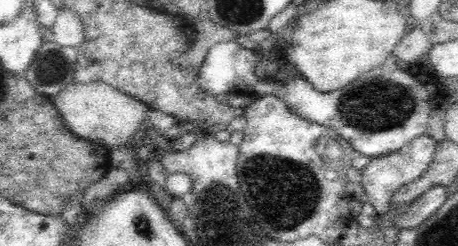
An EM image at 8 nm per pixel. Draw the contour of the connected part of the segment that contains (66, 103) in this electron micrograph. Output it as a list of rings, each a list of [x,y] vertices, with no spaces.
[[[105,82],[68,84],[58,94],[54,94],[51,100],[68,130],[79,138],[94,142],[96,145],[103,145],[106,148],[123,147],[134,141],[139,132],[148,129],[145,120],[148,107],[133,96],[123,93]]]

